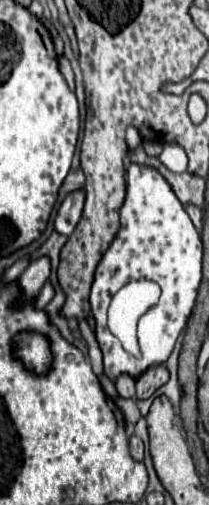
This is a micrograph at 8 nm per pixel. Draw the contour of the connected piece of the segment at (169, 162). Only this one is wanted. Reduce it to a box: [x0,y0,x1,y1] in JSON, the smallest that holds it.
[158,143,188,172]

